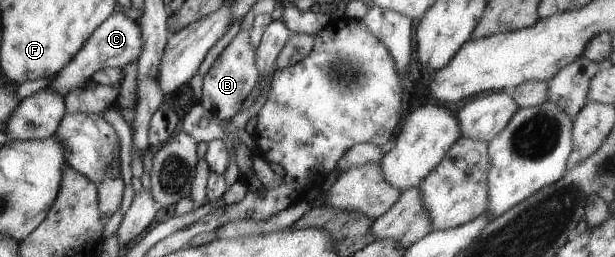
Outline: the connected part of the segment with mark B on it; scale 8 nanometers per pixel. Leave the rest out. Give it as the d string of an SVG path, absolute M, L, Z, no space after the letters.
M240 29L222 53L218 55L204 77L200 103L222 122L242 111L243 101L247 99L259 81L260 73L255 65L255 50L256 48L250 41L250 31Z

